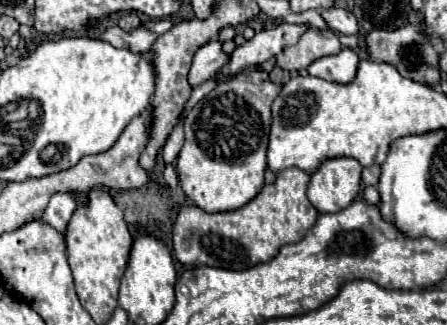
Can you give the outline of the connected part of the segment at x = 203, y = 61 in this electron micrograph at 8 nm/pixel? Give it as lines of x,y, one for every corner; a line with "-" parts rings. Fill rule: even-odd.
212,40
208,44
204,44
192,62
192,68
188,72
188,84
190,88
198,88
200,84
204,84
206,80
210,80
224,64
226,64
228,56
220,50
220,42

